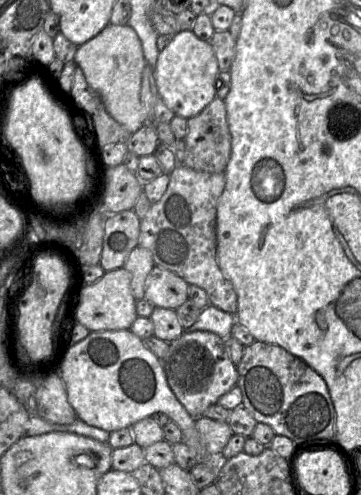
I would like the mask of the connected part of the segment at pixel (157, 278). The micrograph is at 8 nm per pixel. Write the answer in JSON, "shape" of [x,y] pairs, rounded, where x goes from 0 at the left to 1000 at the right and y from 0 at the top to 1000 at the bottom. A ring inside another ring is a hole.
{"shape":[[[427,537],[404,568],[402,602],[427,620],[488,626],[521,604],[521,580],[482,549]]]}

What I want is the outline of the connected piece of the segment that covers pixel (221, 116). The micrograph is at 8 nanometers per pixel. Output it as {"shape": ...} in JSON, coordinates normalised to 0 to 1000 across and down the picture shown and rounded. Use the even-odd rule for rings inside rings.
{"shape":[[[596,196],[554,228],[518,242],[512,315],[501,331],[576,349],[620,349],[640,313],[640,273],[620,202]]]}

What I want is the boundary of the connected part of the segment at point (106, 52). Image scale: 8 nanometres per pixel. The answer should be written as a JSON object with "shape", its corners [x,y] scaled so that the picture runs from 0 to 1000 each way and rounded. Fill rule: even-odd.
{"shape":[[[302,46],[263,75],[213,95],[205,125],[230,143],[249,176],[274,192],[294,224],[363,271],[402,251],[402,226],[391,206],[393,145],[404,133],[393,89],[380,67],[357,51]]]}

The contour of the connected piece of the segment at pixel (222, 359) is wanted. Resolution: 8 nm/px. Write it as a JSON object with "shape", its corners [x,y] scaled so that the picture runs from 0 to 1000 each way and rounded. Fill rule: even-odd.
{"shape":[[[551,667],[532,669],[532,671],[510,669],[496,683],[474,689],[474,691],[465,691],[465,693],[468,693],[468,707],[465,707],[460,719],[443,727],[449,731],[449,739],[452,739],[468,782],[479,790],[479,794],[488,800],[488,804],[493,806],[493,810],[510,820],[515,830],[535,844],[557,842],[557,840],[562,840],[565,830],[579,820],[584,820],[590,816],[601,816],[604,806],[654,778],[657,768],[659,768],[657,739],[643,731],[643,727],[634,719],[632,707],[623,699],[620,685],[615,685],[609,679],[604,679],[601,675],[596,675],[590,671],[551,669]]]}

